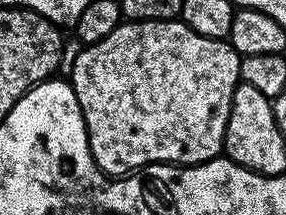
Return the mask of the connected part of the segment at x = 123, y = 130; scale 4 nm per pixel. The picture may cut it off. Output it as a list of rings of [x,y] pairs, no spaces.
[[[148,20],[147,22],[123,21],[104,40],[89,43],[74,58],[74,67],[68,73],[68,81],[76,92],[76,100],[82,109],[84,124],[88,132],[88,144],[96,164],[103,174],[111,176],[126,176],[131,172],[137,172],[147,166],[155,164],[173,164],[176,166],[198,166],[201,162],[207,162],[219,157],[226,145],[226,129],[228,128],[228,116],[232,108],[232,96],[236,92],[240,81],[240,64],[242,58],[229,41],[221,38],[209,38],[200,36],[200,32],[192,32],[192,28],[185,26],[180,20],[169,22],[168,20]]]

